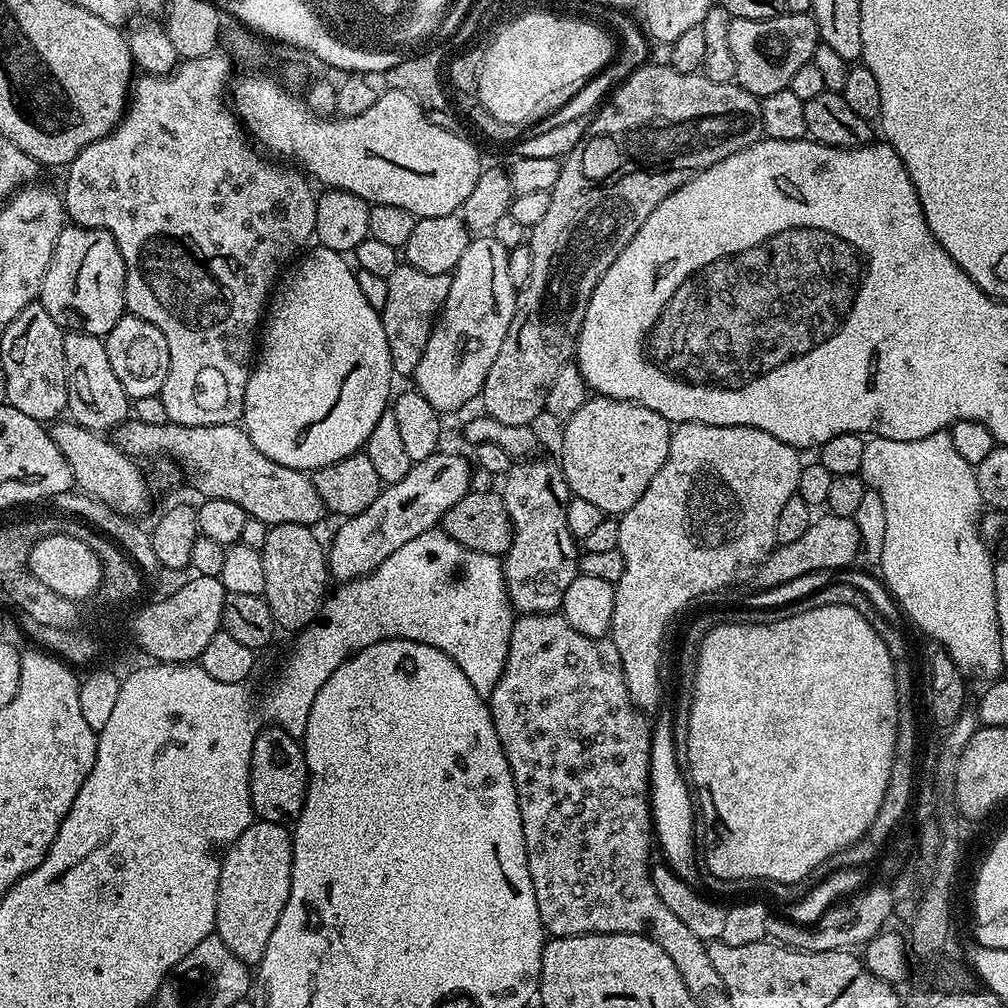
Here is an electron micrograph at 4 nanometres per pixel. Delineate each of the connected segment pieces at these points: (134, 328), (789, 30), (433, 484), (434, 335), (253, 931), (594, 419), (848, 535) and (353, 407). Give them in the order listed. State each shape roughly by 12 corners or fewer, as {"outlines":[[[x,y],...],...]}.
{"outlines":[[[125,314],[103,337],[132,400],[159,396],[170,350],[158,326]],[[794,12],[733,18],[735,83],[757,98],[788,87],[821,44]],[[437,450],[339,521],[333,581],[370,574],[433,531],[473,487],[466,457]],[[469,239],[414,373],[441,414],[479,397],[514,318],[508,249]],[[253,822],[220,861],[215,935],[255,966],[282,918],[292,833]],[[593,395],[563,425],[572,496],[622,514],[662,470],[673,425]],[[817,515],[755,569],[764,588],[827,568],[862,552],[850,516]],[[334,250],[277,279],[242,427],[309,474],[365,447],[394,373]]]}

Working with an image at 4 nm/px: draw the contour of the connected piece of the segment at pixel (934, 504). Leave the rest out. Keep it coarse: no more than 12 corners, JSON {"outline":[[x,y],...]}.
{"outline":[[869,439],[879,575],[972,676],[1005,671],[973,464]]}

